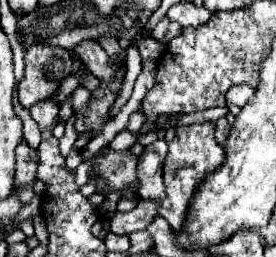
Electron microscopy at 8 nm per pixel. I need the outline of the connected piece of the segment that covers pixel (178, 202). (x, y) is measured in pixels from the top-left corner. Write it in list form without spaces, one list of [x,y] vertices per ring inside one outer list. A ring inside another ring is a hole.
[[[213,122],[203,124],[187,124],[175,128],[175,138],[169,142],[169,154],[165,158],[163,166],[163,180],[165,180],[165,198],[163,200],[139,200],[137,208],[131,212],[117,212],[110,219],[110,232],[119,236],[129,236],[131,232],[145,230],[156,215],[163,216],[175,230],[179,230],[185,222],[187,204],[191,200],[191,194],[195,192],[195,186],[203,180],[205,174],[219,168],[225,160],[225,150],[215,142],[215,126]]]

